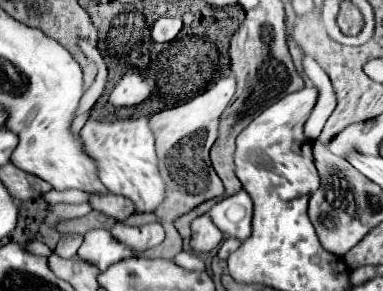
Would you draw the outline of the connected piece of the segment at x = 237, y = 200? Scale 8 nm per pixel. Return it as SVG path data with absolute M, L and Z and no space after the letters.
M245 189L235 193L233 197L225 197L215 203L209 211L213 223L227 235L245 241L251 235L253 221L253 201Z

